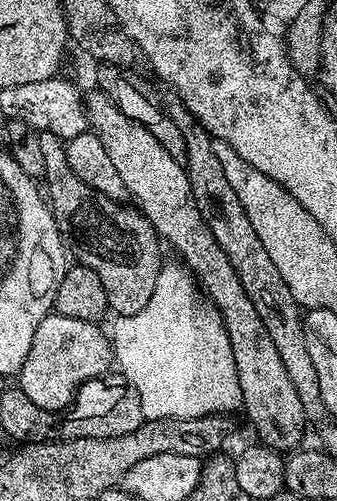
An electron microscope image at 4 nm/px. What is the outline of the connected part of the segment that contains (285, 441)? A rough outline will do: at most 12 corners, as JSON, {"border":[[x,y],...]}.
{"border":[[104,90],[84,101],[128,198],[221,314],[258,440],[307,420],[183,164]]}

